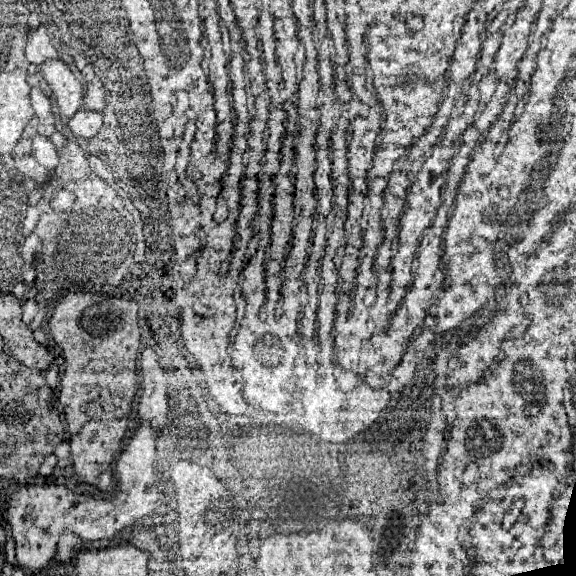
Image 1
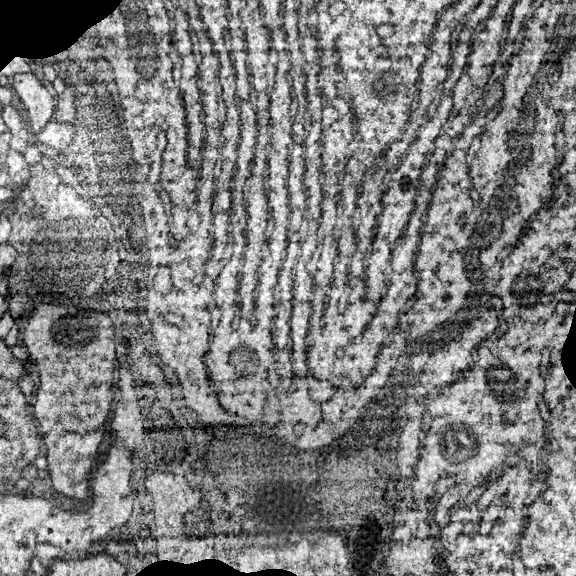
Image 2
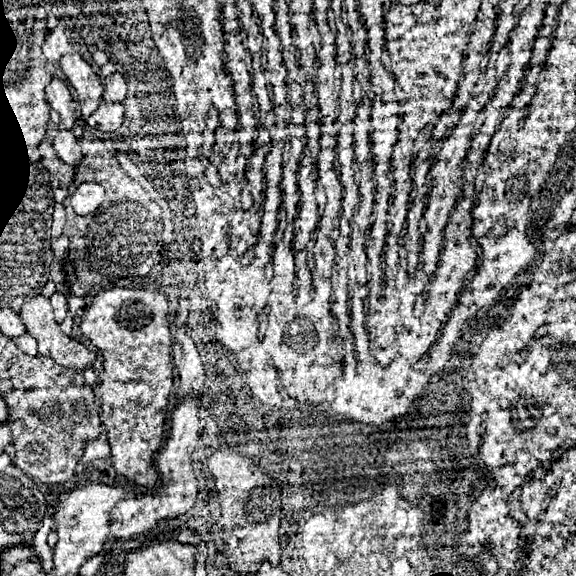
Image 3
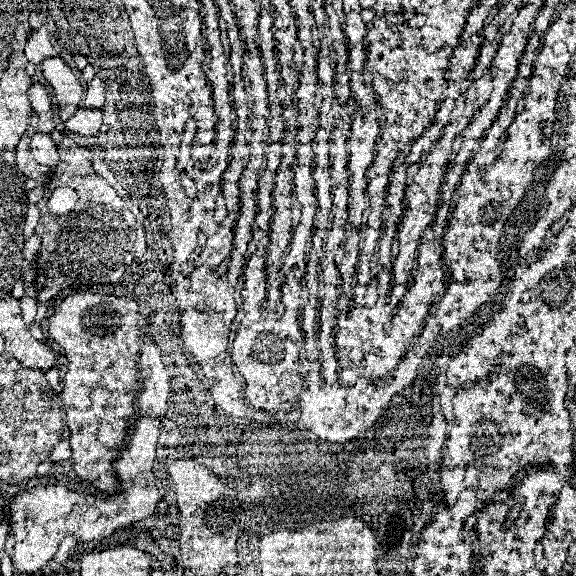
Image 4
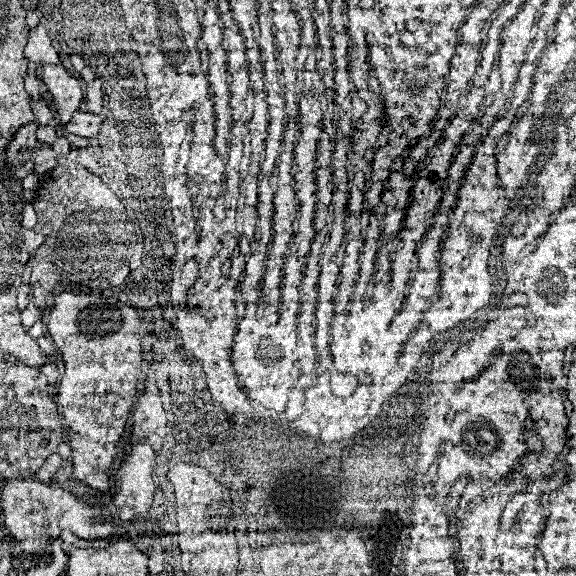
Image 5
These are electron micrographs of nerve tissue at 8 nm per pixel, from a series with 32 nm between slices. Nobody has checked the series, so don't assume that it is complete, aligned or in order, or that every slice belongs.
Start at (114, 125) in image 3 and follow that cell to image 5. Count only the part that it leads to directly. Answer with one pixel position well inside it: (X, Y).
(84, 124)

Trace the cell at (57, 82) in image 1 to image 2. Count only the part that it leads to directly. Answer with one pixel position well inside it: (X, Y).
(39, 102)

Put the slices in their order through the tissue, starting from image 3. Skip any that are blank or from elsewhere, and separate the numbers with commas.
3, 4, 1, 2, 5

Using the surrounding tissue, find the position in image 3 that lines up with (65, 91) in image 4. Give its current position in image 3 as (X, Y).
(85, 88)

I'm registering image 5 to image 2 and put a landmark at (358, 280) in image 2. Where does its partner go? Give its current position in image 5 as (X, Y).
(384, 273)

